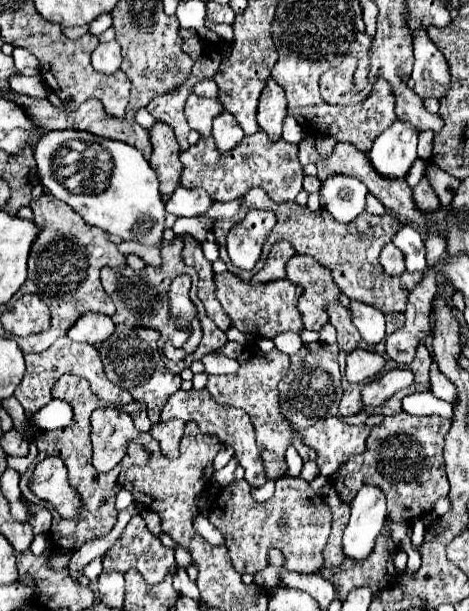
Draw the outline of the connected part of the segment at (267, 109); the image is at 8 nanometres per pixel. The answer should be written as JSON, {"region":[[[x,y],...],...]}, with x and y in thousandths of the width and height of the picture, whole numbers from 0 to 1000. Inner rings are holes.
{"region":[[[571,129],[550,165],[550,205],[580,231],[593,231],[601,224],[606,191],[610,191],[606,149],[584,129]]]}

